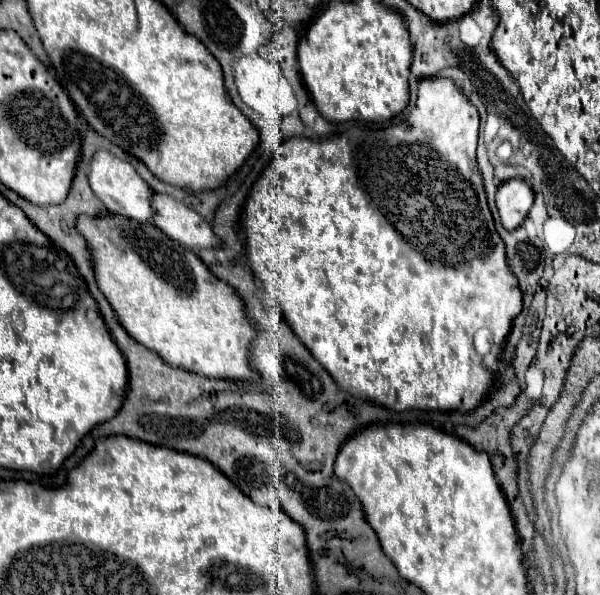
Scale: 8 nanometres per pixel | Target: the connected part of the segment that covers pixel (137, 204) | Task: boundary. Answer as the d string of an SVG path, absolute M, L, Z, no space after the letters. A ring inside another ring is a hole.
M97 150L91 158L91 168L89 168L89 186L95 192L95 196L103 202L103 206L109 212L117 212L121 216L133 218L133 220L141 220L141 222L149 222L153 216L151 204L149 204L149 196L151 196L151 188L149 184L145 184L145 180L141 180L141 176L137 174L137 170L127 164L125 160L121 160L119 156L107 152L107 150Z

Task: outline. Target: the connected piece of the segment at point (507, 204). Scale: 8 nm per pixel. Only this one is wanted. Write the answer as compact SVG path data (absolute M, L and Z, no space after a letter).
M507 180L497 190L497 210L505 230L515 230L527 218L533 204L533 190L525 180Z

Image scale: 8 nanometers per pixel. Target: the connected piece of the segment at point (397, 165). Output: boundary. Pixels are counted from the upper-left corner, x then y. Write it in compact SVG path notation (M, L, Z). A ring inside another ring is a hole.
M425 78L419 82L419 88L417 88L417 102L415 102L415 108L411 110L411 114L405 118L405 122L397 124L397 126L391 126L391 128L353 128L349 132L343 132L343 134L337 134L333 138L314 140L305 137L295 137L286 140L281 145L285 145L285 155L277 153L270 161L268 166L262 171L260 176L253 184L249 196L247 196L247 202L245 202L245 216L239 220L239 234L245 238L245 250L239 254L239 264L249 268L253 272L255 278L259 278L261 286L263 286L263 292L265 292L265 302L269 306L277 306L289 328L297 334L297 338L305 344L305 348L313 354L313 358L333 376L333 380L337 382L337 386L345 392L349 392L351 396L357 396L357 398L365 398L365 400L371 400L375 404L381 404L389 410L395 410L395 412L403 412L403 410L411 410L411 408L421 408L421 410L459 410L459 412L469 412L473 410L489 392L491 392L491 386L495 386L493 378L497 374L497 358L501 354L501 348L503 348L503 342L511 330L511 324L513 324L513 318L521 312L521 290L519 290L519 284L515 280L515 276L511 274L507 262L505 262L505 246L503 246L503 240L499 238L497 230L495 230L495 224L493 224L493 218L491 218L491 212L489 212L489 206L487 206L487 196L485 196L485 190L483 190L483 178L481 178L481 172L477 168L477 160L475 160L475 150L477 150L477 134L479 134L479 114L477 110L467 102L467 98L455 88L455 84L451 80L445 80L445 78ZM487 330L489 332L489 340L493 342L493 348L487 348L487 350L479 350L477 348L477 334Z

